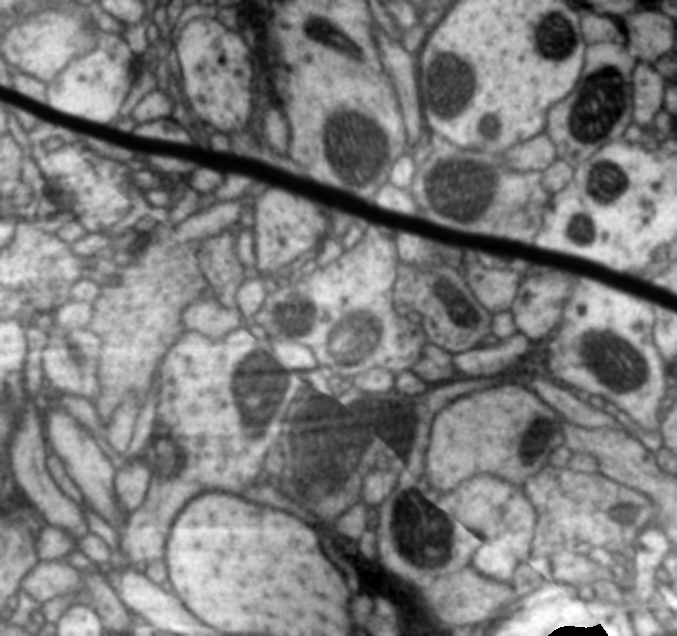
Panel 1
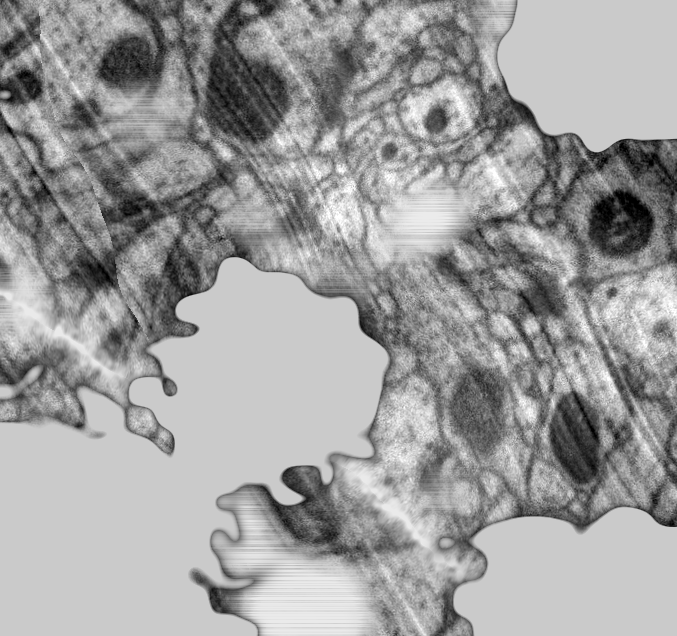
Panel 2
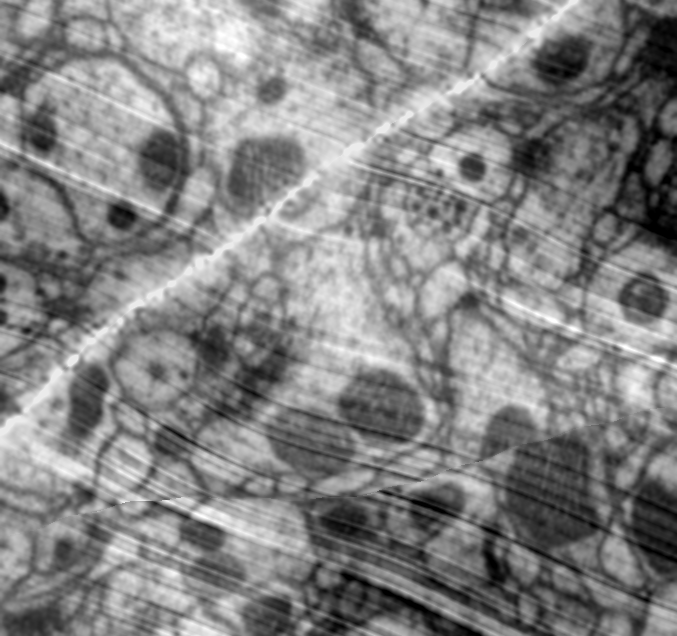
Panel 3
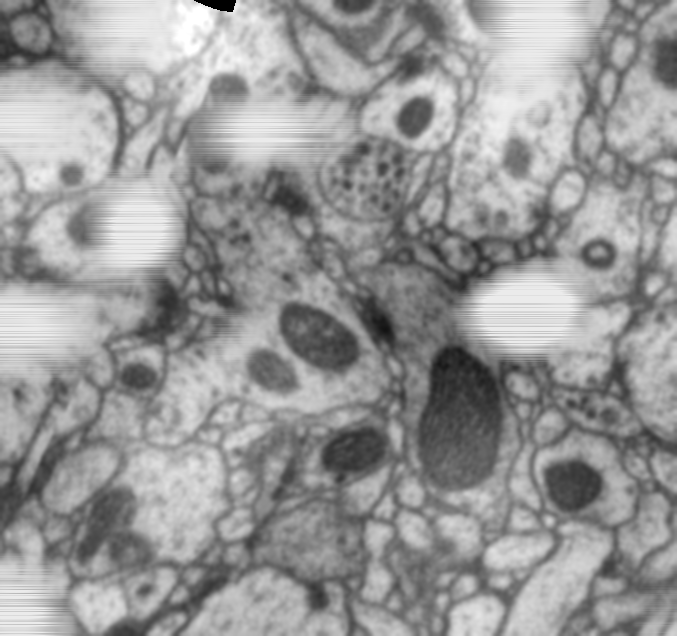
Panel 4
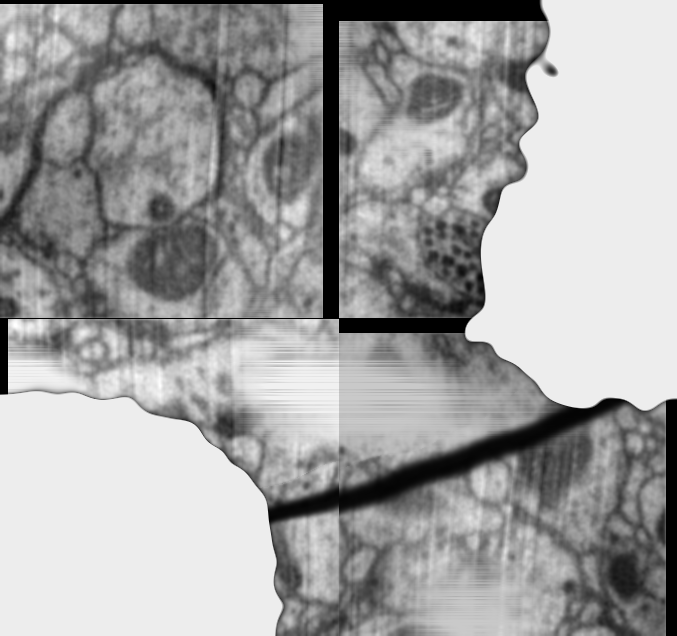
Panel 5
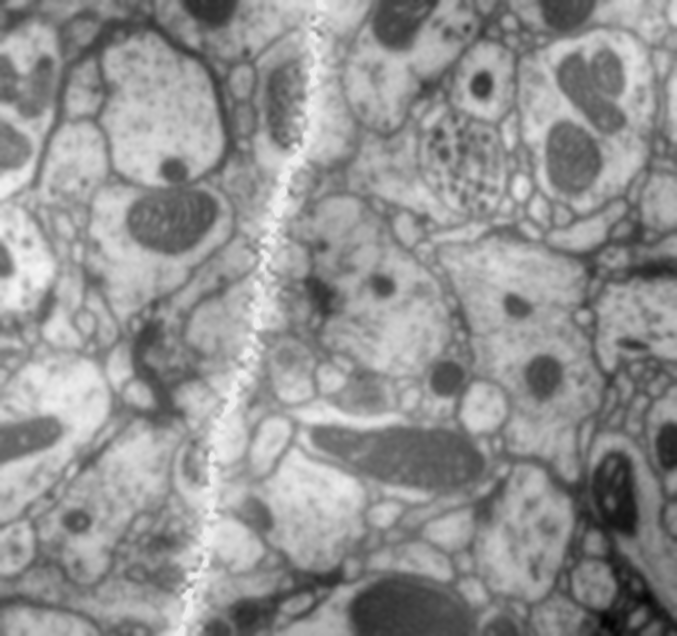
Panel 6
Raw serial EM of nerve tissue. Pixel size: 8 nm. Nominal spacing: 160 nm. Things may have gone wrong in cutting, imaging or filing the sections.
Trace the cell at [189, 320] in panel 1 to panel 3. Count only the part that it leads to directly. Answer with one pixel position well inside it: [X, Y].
[413, 465]

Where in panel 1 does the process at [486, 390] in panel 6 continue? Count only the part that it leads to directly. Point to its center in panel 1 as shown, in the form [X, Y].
[132, 481]

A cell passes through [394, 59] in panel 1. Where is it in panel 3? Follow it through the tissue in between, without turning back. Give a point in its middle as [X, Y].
[252, 262]

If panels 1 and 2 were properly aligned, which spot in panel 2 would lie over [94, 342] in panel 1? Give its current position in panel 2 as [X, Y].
[493, 368]

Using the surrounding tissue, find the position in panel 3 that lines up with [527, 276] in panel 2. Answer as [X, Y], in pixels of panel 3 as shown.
[566, 348]

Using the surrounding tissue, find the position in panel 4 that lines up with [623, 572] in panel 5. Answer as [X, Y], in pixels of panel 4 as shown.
[518, 541]

